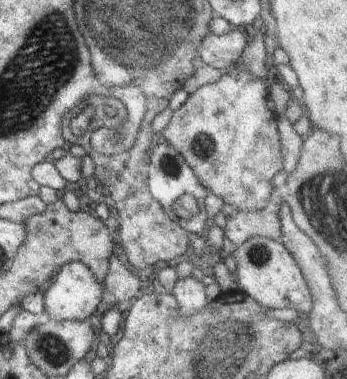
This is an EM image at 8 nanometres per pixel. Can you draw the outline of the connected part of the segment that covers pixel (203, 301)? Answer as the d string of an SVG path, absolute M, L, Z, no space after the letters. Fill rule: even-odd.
M192 276L178 280L171 294L182 317L192 317L210 304L202 280L199 281Z

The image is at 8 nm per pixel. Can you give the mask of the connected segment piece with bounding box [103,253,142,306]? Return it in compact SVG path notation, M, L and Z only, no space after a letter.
M116 254L108 256L108 275L104 280L104 288L122 306L139 298L142 294L140 288L142 282L138 274L130 272L124 264L116 257Z

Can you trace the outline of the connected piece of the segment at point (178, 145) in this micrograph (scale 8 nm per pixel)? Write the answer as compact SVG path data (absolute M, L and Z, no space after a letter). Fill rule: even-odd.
M233 67L224 70L218 81L200 86L190 94L184 104L171 113L169 123L161 132L166 143L190 166L204 189L220 197L224 203L238 208L238 211L264 208L274 189L272 178L283 168L276 112L268 108L268 99L266 80L246 68Z

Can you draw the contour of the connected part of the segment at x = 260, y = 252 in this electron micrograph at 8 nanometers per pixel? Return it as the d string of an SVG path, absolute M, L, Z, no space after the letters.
M254 236L240 244L234 253L236 258L237 284L240 292L250 296L260 305L274 308L296 308L300 312L310 312L312 302L302 278L302 272L284 244L265 237Z

